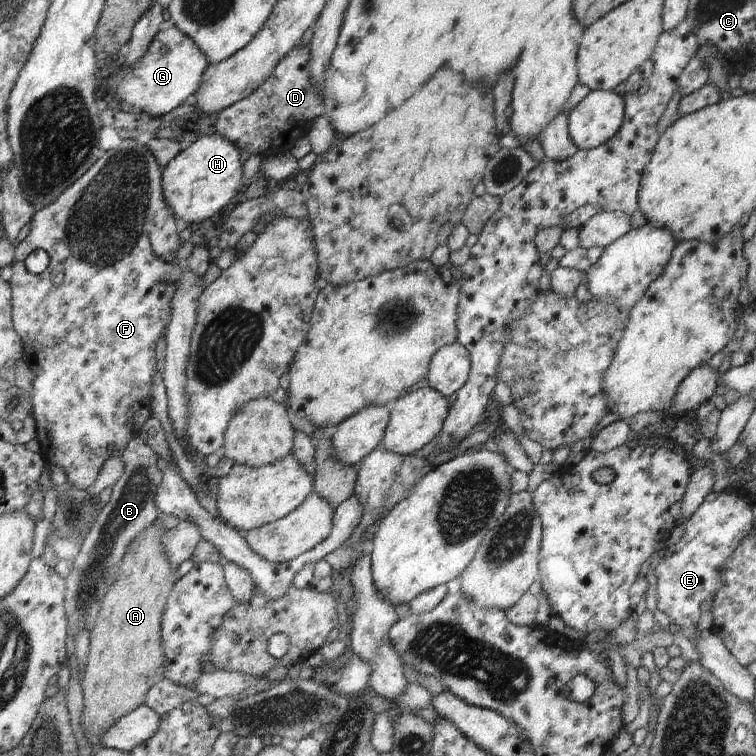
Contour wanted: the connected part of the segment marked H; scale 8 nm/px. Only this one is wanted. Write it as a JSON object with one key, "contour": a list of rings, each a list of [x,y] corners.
{"contour":[[[218,134],[205,135],[192,143],[186,150],[173,158],[162,170],[162,192],[165,203],[172,209],[176,218],[186,220],[193,227],[214,216],[221,214],[223,207],[230,203],[230,199],[236,195],[241,188],[242,162],[240,162],[240,150],[228,139]]]}

